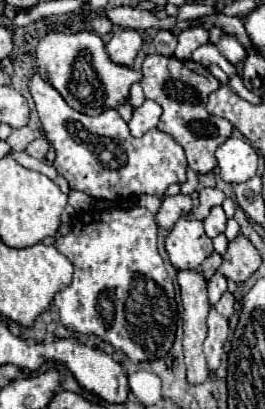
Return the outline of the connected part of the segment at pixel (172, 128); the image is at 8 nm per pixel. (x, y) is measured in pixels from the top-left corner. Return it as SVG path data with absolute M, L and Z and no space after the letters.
M152 54L152 56L146 56L146 60L142 64L140 84L142 84L144 96L148 100L158 102L164 110L162 118L158 122L158 130L172 136L184 148L188 166L194 172L200 172L200 174L212 172L218 164L218 160L214 156L216 148L220 144L224 144L234 130L232 126L222 126L226 122L222 118L208 114L204 108L208 94L218 90L220 82L208 72L206 66L202 66L194 60L178 60L174 56Z

